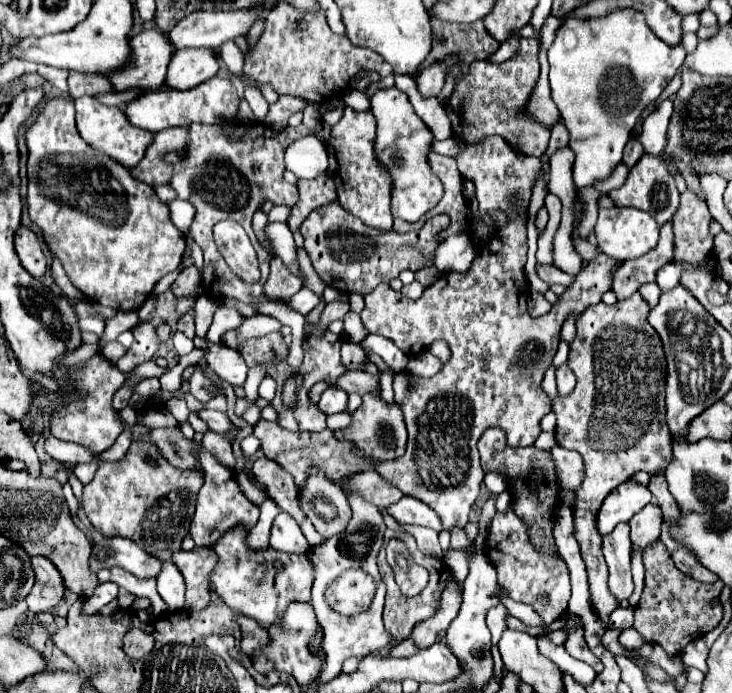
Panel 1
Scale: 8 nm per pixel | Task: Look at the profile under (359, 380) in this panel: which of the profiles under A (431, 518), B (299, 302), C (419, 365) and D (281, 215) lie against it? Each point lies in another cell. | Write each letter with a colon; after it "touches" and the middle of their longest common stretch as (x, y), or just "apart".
A: apart
B: apart
C: apart
D: apart

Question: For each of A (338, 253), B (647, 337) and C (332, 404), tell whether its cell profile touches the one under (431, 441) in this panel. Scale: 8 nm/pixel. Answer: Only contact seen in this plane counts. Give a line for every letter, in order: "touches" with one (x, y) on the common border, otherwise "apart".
A: touches (446, 226)
B: touches (590, 305)
C: apart

